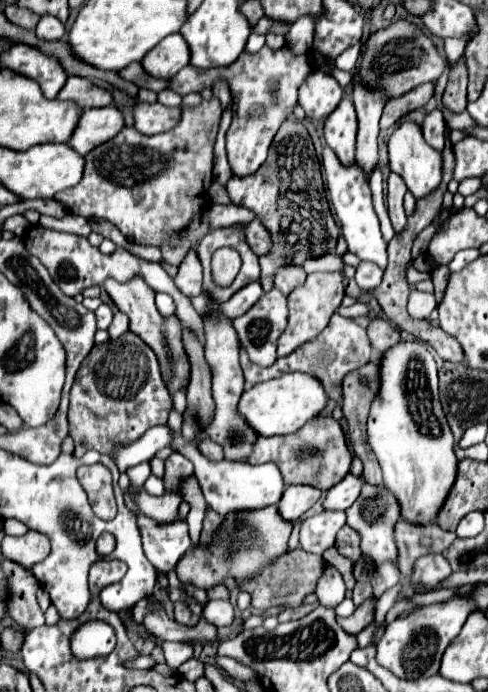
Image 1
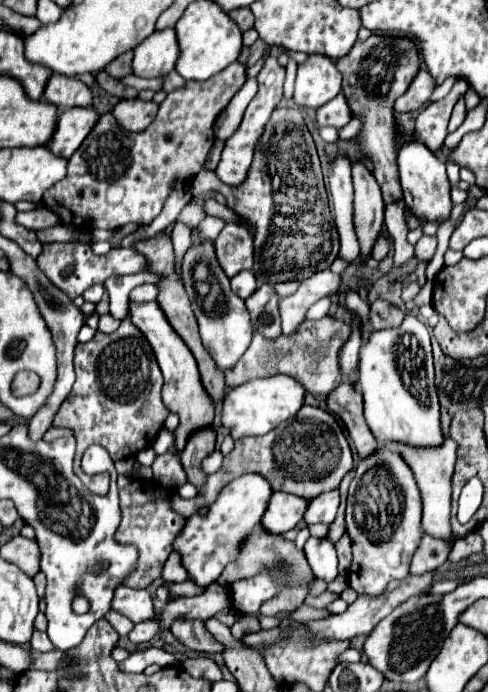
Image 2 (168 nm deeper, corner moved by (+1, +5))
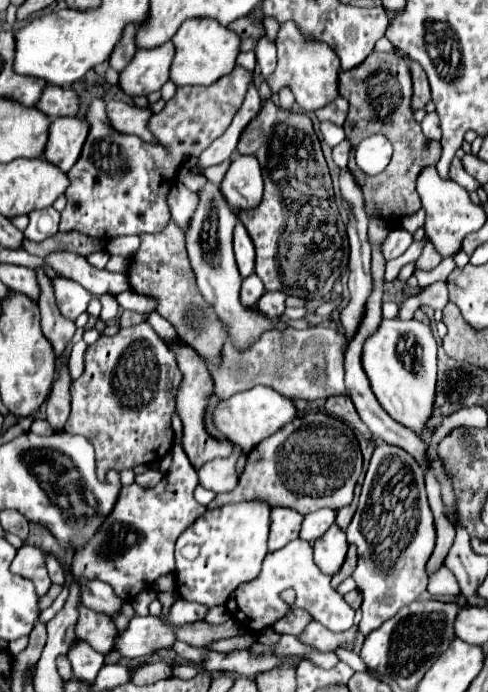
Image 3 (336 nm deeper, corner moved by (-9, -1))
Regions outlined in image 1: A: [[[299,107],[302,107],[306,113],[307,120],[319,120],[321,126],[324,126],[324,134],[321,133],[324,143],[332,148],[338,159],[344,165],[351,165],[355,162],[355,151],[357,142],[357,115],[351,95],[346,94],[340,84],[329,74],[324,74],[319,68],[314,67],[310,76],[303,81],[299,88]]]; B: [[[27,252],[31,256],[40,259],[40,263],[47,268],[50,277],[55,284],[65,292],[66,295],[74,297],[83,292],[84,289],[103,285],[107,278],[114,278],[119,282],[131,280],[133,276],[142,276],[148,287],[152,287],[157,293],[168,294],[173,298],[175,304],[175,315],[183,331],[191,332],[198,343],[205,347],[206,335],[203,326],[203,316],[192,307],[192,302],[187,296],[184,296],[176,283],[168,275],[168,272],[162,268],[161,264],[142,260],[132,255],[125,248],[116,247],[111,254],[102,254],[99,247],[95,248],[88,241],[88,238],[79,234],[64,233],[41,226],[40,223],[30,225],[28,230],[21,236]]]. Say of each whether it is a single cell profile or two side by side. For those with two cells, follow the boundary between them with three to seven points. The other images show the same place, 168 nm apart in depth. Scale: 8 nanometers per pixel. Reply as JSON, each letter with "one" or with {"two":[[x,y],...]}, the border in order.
{"A":{"two":[[345,93],[337,106],[321,123]]},"B":"one"}

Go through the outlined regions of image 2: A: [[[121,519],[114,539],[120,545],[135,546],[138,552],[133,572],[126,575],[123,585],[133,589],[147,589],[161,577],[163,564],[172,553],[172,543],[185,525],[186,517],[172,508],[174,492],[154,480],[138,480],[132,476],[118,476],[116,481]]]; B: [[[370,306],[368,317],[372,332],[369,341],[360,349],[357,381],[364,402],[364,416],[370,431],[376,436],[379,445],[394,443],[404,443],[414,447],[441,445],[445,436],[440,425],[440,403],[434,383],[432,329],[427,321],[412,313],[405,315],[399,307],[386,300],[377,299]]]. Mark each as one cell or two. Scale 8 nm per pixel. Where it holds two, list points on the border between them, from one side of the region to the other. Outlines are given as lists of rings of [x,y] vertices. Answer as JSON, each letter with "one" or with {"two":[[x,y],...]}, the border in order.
{"A":"one","B":{"two":[[405,315],[400,323],[392,327],[372,330]]}}

